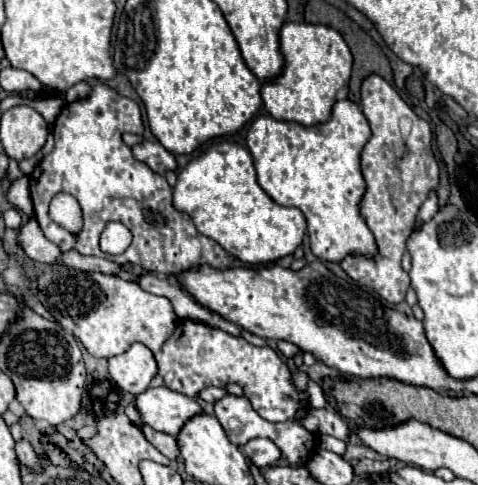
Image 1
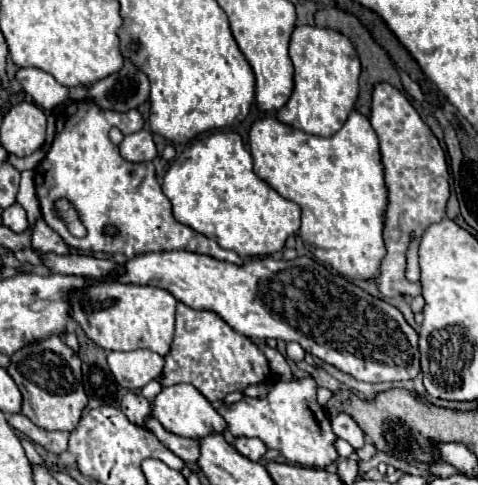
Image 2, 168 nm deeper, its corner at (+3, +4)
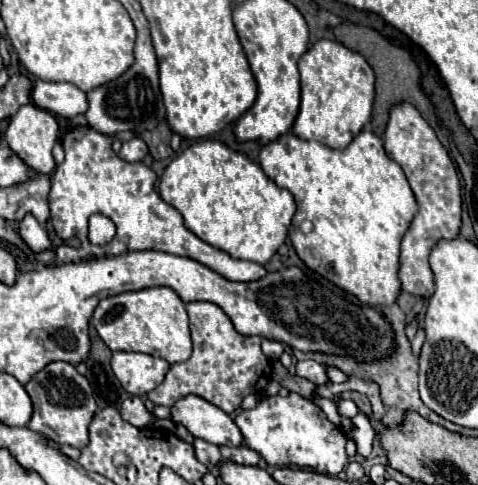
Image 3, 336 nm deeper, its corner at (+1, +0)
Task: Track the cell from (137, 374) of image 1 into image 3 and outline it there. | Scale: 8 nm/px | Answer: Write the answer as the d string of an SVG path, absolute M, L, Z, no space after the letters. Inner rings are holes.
M113 352L111 368L115 376L119 376L119 382L123 384L127 392L141 396L141 394L151 392L163 382L169 370L169 362L161 358L153 358L149 354Z

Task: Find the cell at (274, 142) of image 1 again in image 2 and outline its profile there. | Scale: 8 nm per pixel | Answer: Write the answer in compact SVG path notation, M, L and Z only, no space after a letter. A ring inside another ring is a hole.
M351 112L335 136L323 138L295 130L279 122L275 116L265 116L257 120L249 132L249 150L255 164L255 174L271 184L283 198L301 206L301 226L297 234L305 248L317 260L331 264L341 276L349 280L375 280L381 272L381 260L387 252L383 228L389 190L385 186L385 168L381 162L379 140L369 120L359 112Z

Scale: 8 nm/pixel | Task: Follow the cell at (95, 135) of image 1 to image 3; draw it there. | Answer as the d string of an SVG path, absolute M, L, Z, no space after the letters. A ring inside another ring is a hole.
M75 126L63 138L65 160L55 168L51 176L51 192L49 192L49 206L51 206L51 224L61 240L79 238L81 242L81 256L107 256L107 254L121 254L133 250L161 250L177 256L193 258L207 268L219 272L227 280L237 282L251 282L267 274L267 270L249 260L235 260L229 254L213 248L211 244L197 238L191 230L183 226L183 216L167 204L155 190L155 172L149 166L129 164L121 160L113 150L111 142L119 138L121 142L141 136L137 130L127 130L119 134L103 134L91 126ZM91 214L105 214L109 216L115 226L117 234L113 242L103 246L93 246L87 240L87 220Z

